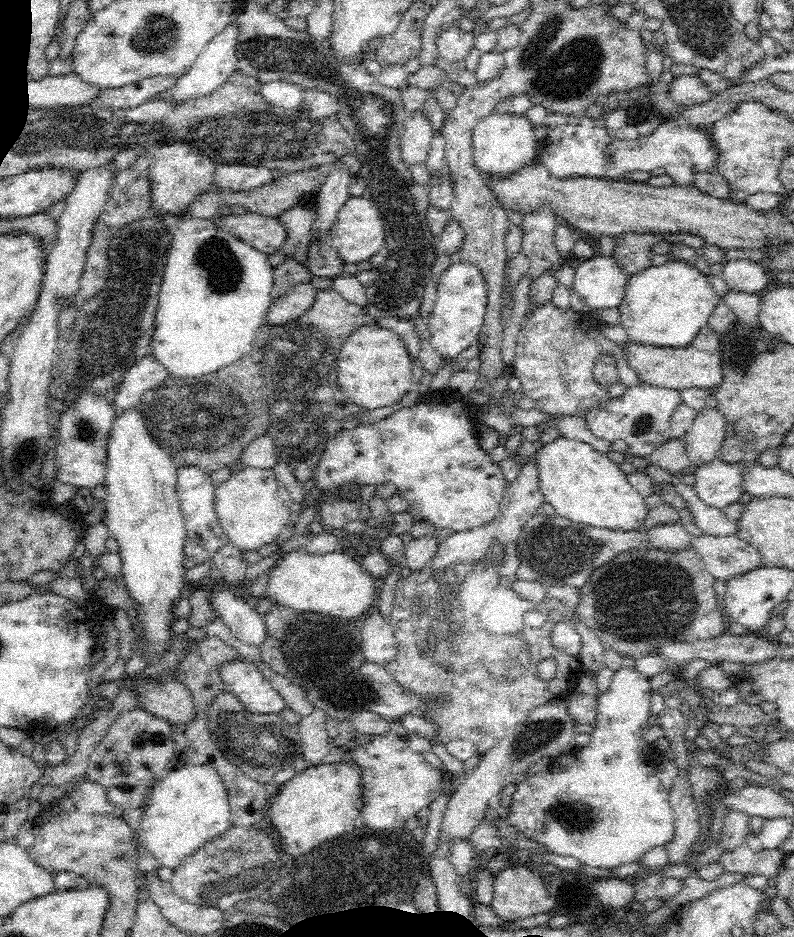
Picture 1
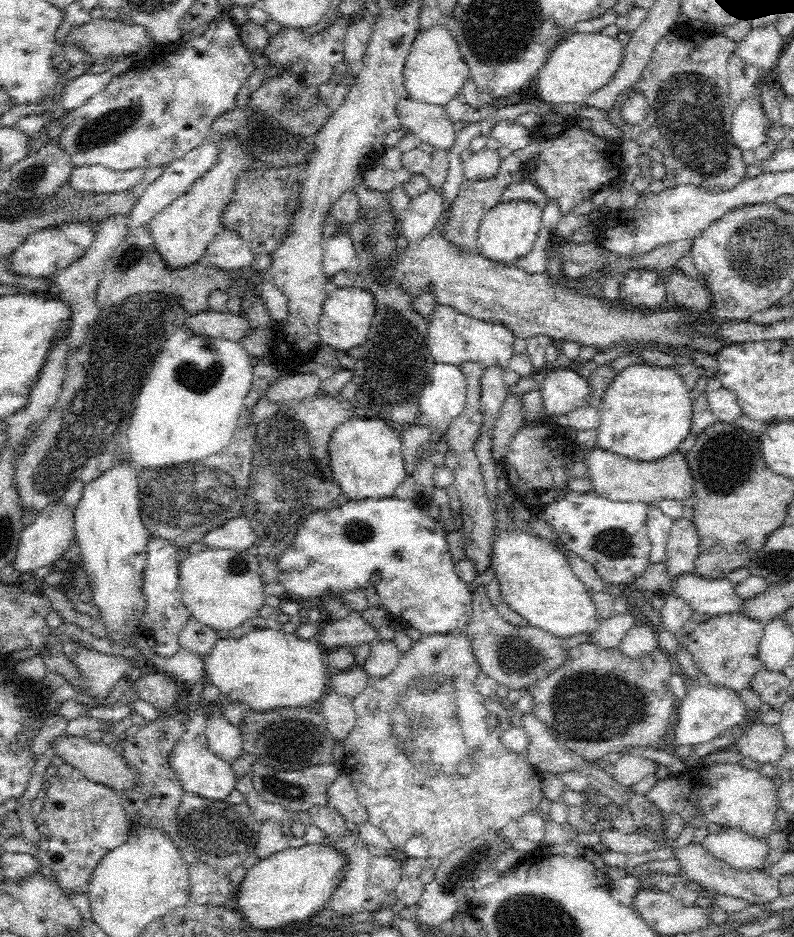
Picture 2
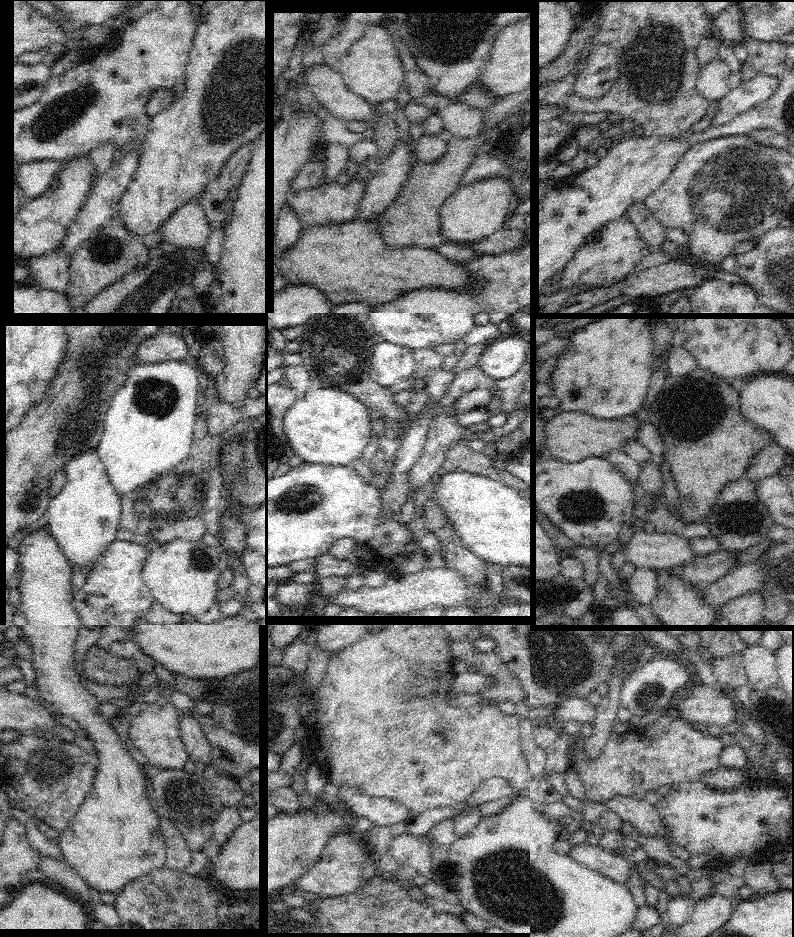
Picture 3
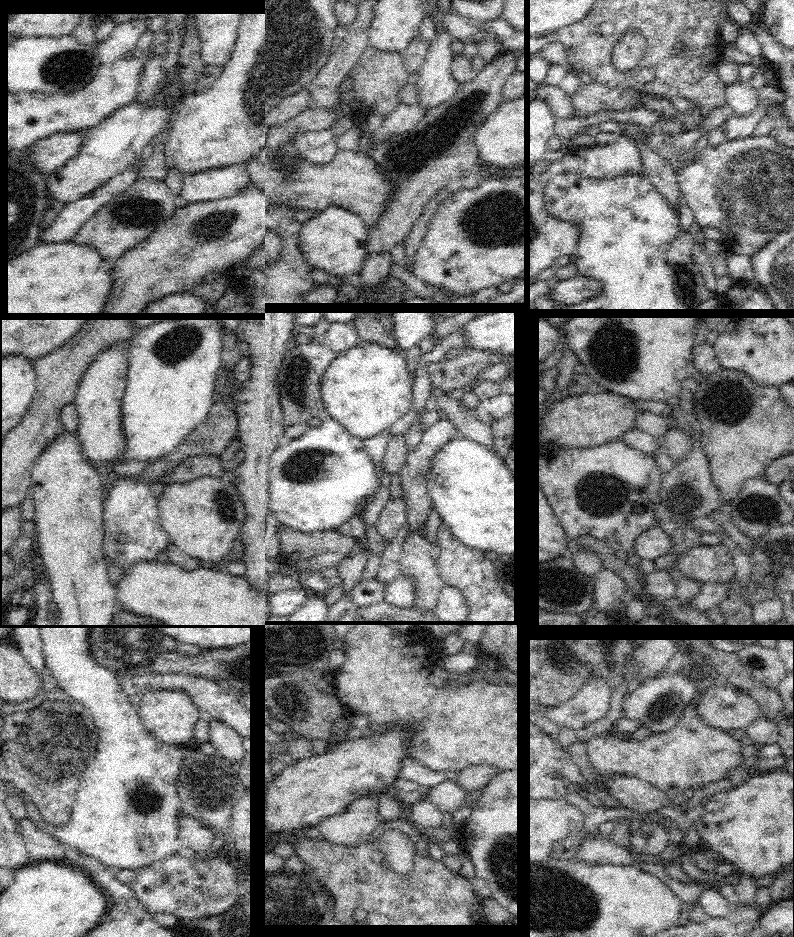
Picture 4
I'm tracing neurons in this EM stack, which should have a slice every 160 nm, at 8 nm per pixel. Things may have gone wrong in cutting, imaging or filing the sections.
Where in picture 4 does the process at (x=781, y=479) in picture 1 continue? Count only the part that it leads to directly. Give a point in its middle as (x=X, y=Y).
(x=654, y=543)

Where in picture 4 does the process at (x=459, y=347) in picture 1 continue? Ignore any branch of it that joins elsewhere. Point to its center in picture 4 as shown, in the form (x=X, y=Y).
(x=413, y=323)

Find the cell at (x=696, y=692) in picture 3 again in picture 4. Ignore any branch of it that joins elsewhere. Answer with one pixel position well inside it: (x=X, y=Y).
(x=746, y=710)

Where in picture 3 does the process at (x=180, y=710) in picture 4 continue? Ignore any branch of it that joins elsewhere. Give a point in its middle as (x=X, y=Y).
(x=155, y=733)

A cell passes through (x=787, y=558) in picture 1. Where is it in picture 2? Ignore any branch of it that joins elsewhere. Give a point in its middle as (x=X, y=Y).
(x=727, y=649)

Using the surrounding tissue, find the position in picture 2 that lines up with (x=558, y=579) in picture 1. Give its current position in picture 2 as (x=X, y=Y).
(x=524, y=687)

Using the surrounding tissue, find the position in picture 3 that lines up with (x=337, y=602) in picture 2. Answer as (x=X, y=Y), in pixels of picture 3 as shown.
(x=297, y=566)

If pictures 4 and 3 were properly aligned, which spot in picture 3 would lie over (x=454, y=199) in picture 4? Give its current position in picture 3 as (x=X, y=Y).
(x=420, y=264)

